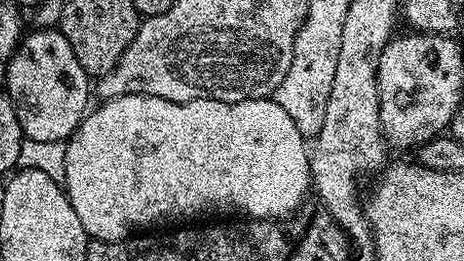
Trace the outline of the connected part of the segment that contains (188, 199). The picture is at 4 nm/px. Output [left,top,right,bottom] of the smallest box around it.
[64,95,310,242]

